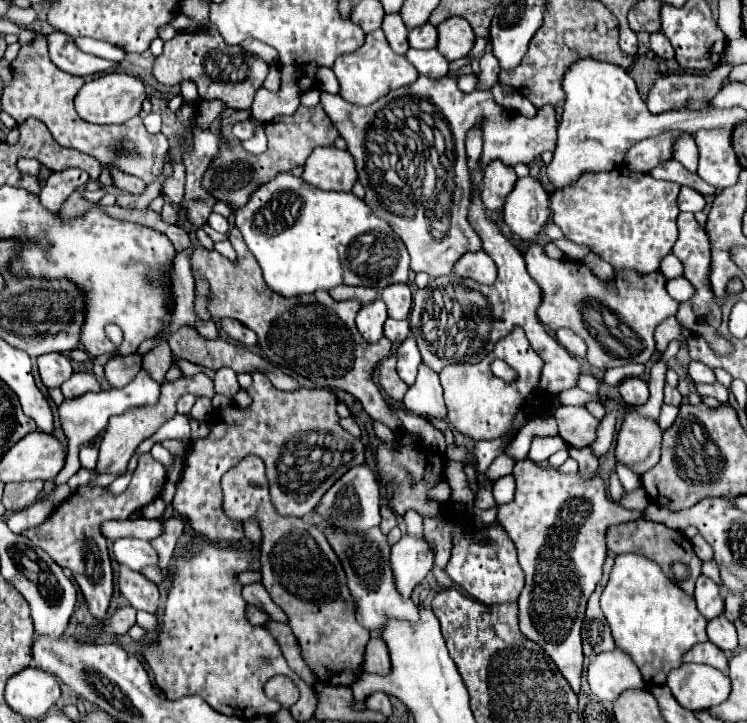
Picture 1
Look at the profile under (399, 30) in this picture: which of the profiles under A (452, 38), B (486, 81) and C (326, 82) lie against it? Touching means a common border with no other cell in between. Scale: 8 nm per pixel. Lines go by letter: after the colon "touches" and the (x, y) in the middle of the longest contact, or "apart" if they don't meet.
A: apart
B: apart
C: apart

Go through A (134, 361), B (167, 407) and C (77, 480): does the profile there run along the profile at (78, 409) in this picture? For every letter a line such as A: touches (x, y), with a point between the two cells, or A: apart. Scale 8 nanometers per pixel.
A: touches (126, 384)
B: touches (136, 407)
C: touches (73, 475)

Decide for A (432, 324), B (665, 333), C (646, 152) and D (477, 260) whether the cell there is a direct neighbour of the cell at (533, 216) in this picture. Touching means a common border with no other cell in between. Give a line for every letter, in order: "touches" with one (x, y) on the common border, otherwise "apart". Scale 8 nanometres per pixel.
A: touches (518, 248)
B: apart
C: apart
D: apart

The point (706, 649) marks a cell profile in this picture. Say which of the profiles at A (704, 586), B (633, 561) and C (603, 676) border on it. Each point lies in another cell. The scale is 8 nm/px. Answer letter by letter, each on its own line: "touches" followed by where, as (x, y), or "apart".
A: apart
B: touches (691, 647)
C: apart

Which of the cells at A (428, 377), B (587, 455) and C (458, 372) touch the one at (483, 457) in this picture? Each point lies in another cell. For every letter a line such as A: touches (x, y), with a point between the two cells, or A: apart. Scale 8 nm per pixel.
A: apart
B: apart
C: touches (490, 439)

